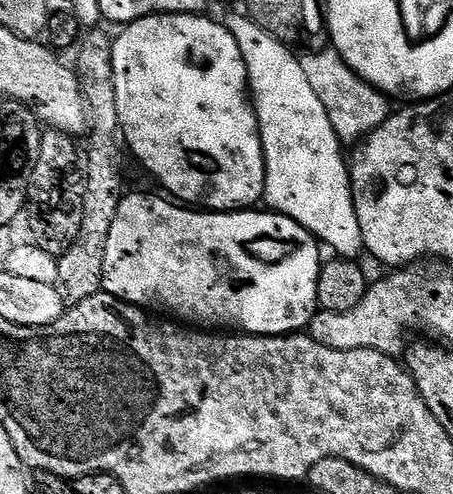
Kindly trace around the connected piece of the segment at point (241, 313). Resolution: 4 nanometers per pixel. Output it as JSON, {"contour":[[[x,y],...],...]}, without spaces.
{"contour":[[[128,192],[122,198],[116,219],[112,222],[105,255],[102,288],[106,292],[148,311],[168,309],[176,313],[171,314],[176,318],[211,331],[281,337],[310,326],[320,308],[319,276],[325,264],[325,257],[319,254],[319,238],[292,217],[263,207],[242,211],[204,211],[163,197],[155,193]]]}

